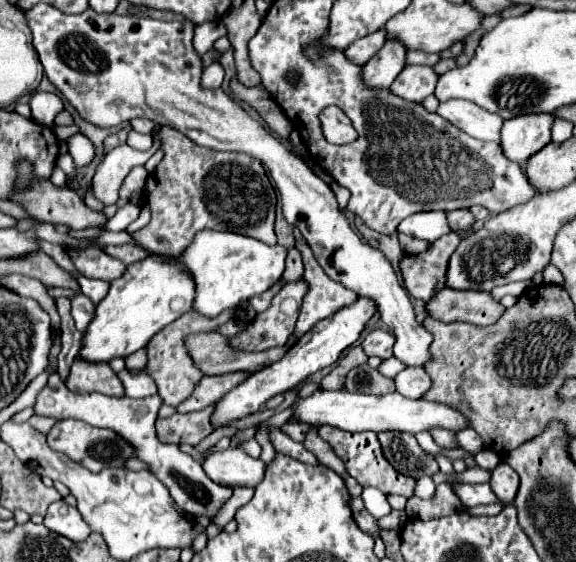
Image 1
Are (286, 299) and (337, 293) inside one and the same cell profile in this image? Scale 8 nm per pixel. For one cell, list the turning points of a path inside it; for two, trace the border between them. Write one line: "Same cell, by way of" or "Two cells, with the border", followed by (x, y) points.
Two cells, with the border (294, 334), (295, 325), (300, 316), (301, 306), (304, 297), (306, 297), (309, 291), (308, 282), (305, 279), (303, 279)

